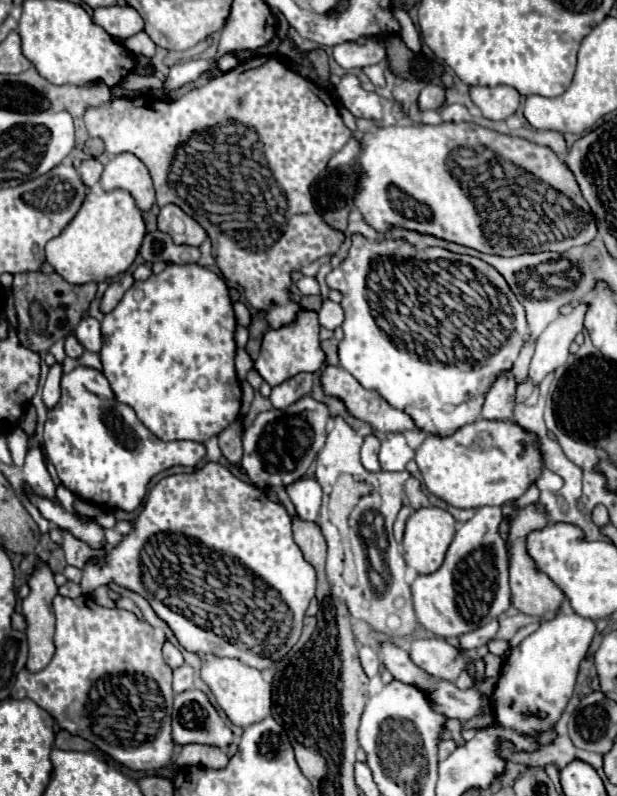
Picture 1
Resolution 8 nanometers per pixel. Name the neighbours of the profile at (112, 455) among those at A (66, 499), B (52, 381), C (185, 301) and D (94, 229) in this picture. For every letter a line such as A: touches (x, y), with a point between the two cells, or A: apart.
A: touches (68, 488)
B: touches (60, 393)
C: touches (139, 419)
D: apart

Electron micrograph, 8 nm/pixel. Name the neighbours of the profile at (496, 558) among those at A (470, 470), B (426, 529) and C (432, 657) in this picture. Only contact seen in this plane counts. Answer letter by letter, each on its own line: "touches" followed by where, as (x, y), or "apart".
A: touches (489, 505)
B: touches (444, 556)
C: touches (439, 636)

